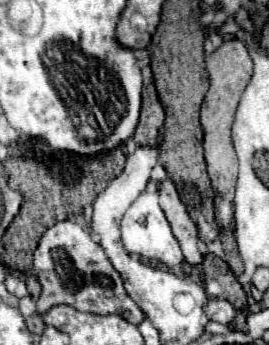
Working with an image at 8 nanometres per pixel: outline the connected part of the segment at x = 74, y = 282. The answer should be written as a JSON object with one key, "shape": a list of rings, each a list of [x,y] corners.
{"shape":[[[62,221],[50,227],[34,251],[34,275],[42,285],[42,293],[38,297],[38,311],[46,313],[54,305],[70,305],[84,313],[94,315],[110,315],[118,313],[128,323],[140,325],[146,317],[142,309],[130,299],[124,289],[124,281],[120,273],[112,267],[110,259],[106,257],[104,249],[94,243],[88,231],[80,227],[76,221]]]}

